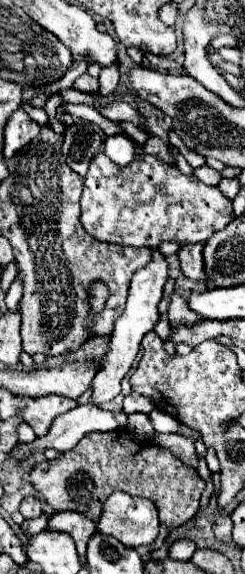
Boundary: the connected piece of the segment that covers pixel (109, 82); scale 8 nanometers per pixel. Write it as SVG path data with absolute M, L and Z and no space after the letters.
M117 65L101 69L101 73L99 73L97 99L103 101L103 99L107 99L107 97L113 97L115 89L117 89L117 83L119 83L119 69L117 69Z

